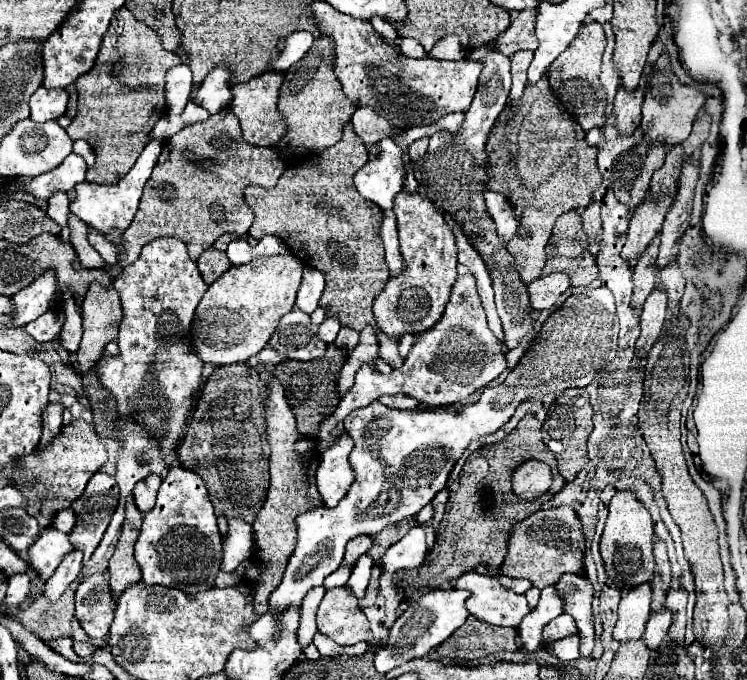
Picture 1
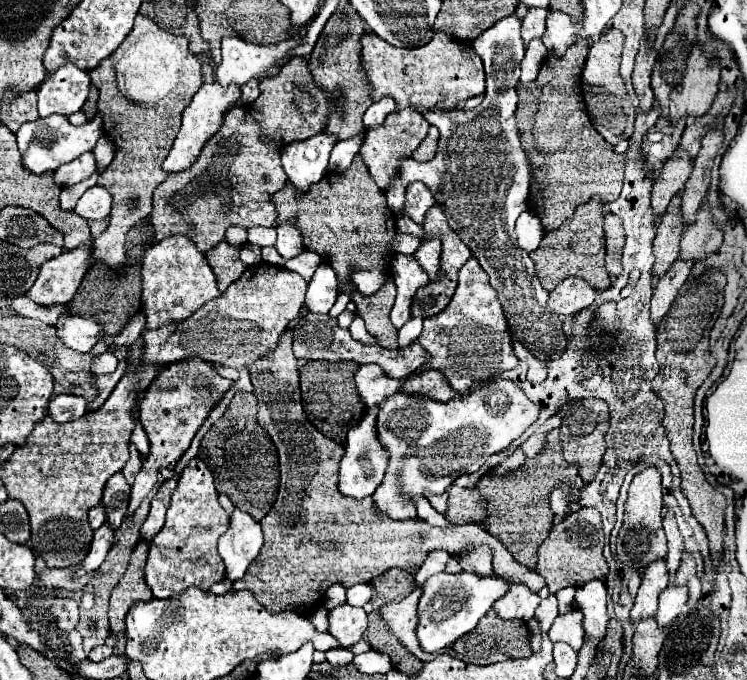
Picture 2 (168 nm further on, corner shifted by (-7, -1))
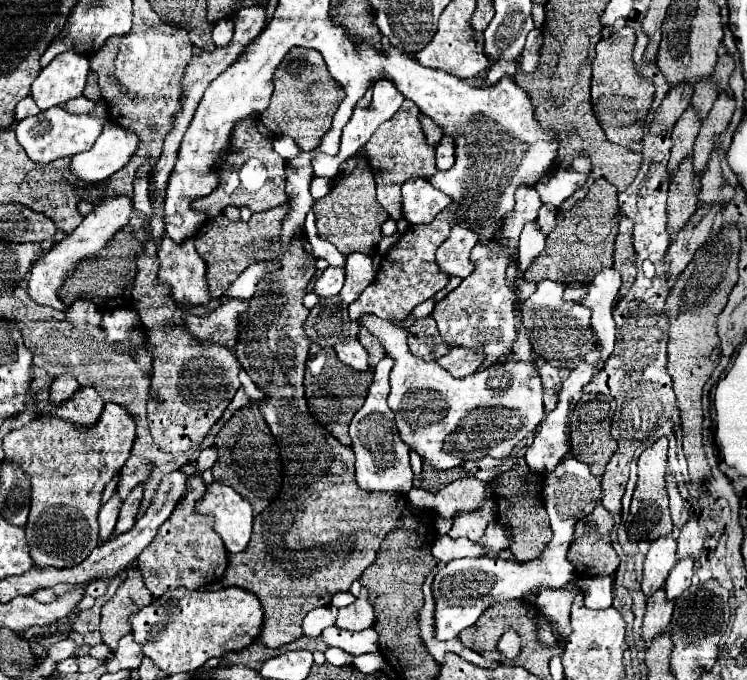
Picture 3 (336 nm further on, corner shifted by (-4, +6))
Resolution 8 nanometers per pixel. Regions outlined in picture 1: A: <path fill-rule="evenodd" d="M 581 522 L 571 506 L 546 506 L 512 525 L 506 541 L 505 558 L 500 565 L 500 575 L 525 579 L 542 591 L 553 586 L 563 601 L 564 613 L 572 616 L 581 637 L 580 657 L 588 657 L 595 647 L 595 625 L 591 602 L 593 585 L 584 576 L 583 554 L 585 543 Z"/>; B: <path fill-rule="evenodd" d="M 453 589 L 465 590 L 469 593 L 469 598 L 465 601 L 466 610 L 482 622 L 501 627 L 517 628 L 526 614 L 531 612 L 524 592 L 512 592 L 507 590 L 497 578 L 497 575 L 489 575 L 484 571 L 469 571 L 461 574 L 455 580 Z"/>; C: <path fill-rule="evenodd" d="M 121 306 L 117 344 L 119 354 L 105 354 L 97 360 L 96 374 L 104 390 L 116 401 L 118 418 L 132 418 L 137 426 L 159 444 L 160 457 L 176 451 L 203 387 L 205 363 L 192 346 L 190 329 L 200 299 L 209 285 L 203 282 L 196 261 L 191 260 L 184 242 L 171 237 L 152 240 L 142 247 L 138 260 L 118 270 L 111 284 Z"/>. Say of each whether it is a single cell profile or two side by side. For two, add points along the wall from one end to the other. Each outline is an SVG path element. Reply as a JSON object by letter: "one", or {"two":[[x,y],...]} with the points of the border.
{"A":{"two":[[581,572],[564,573],[553,585]]},"B":"one","C":"one"}

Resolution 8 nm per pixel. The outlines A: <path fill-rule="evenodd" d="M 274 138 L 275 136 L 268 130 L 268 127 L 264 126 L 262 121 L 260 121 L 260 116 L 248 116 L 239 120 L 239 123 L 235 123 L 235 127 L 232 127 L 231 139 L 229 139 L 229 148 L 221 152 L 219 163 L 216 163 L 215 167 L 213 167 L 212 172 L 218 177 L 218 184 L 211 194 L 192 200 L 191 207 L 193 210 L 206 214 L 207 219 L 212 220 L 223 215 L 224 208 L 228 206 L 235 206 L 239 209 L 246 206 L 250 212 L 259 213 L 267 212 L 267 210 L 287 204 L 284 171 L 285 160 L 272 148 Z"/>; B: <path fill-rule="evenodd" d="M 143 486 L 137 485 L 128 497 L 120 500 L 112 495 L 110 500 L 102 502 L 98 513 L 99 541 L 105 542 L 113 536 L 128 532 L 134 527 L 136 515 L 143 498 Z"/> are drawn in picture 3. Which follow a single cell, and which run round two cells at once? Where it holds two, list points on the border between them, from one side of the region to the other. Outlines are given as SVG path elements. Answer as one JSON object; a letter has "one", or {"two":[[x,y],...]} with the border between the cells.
{"A":"one","B":{"two":[[123,501],[118,510],[117,520],[113,527],[113,535]]}}

